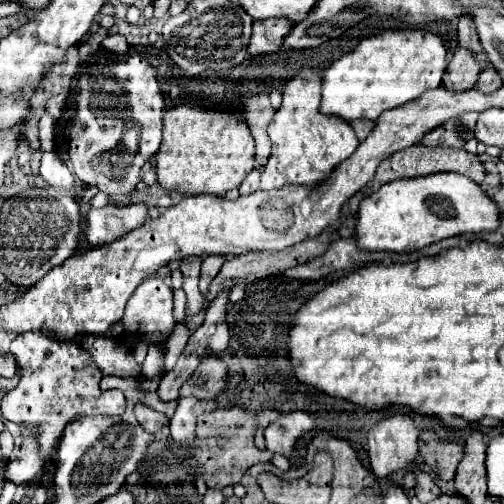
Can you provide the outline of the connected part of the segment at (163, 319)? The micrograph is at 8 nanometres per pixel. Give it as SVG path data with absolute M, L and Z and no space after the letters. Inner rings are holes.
M150 277L146 279L128 299L122 325L126 333L170 333L174 327L172 321L172 289L160 279L160 277Z

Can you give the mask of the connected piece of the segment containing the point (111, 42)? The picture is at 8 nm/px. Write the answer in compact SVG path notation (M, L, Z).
M106 35L100 41L100 49L108 51L108 53L116 53L116 55L126 55L128 53L128 45L126 45L126 39L122 35Z

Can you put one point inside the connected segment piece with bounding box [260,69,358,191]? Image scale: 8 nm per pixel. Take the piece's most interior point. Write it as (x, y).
(306, 146)

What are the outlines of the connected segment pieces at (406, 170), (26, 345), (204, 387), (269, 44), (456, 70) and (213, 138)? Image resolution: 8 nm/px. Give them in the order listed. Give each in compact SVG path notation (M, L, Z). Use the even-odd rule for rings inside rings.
M412 145L406 147L404 151L398 151L396 155L390 155L384 159L374 175L374 179L362 189L362 195L374 193L382 187L382 183L396 181L396 179L408 179L408 177L422 177L422 175L432 175L432 173L462 173L470 177L476 183L484 181L484 167L478 161L476 155L464 151L464 149L450 149L450 147L424 147L424 145Z
M30 331L30 333L18 335L10 345L10 353L14 353L16 363L22 369L22 373L20 373L20 383L16 385L16 389L10 391L2 399L2 415L5 419L17 424L34 423L34 427L38 429L40 459L42 459L44 467L52 461L54 447L56 447L56 443L58 443L58 439L60 439L60 435L62 435L62 431L68 423L72 423L76 419L82 419L84 415L100 415L100 413L122 415L124 413L124 395L120 391L102 391L98 387L100 379L102 379L102 373L96 373L96 363L92 363L92 359L88 359L88 357L78 357L78 363L76 363L75 354L79 353L74 353L73 350L68 351L68 347L65 351L62 341L52 339L52 335L40 333L40 331L38 333Z
M208 357L204 359L204 363L200 363L200 367L196 367L196 371L184 381L184 385L180 387L180 397L188 397L194 395L198 399L214 399L216 395L220 395L220 391L226 387L226 365L220 357Z
M260 19L252 23L252 39L248 45L248 55L258 57L266 53L278 53L282 49L284 37L290 33L288 19Z
M458 47L444 71L442 85L448 91L466 91L476 85L476 79L482 71L482 65L478 59L464 47Z
M182 105L170 111L164 111L164 141L156 155L156 179L160 187L168 191L178 191L182 195L216 195L224 197L230 189L236 189L248 171L254 169L254 139L248 129L248 123L238 113L226 111L208 111L198 105Z

